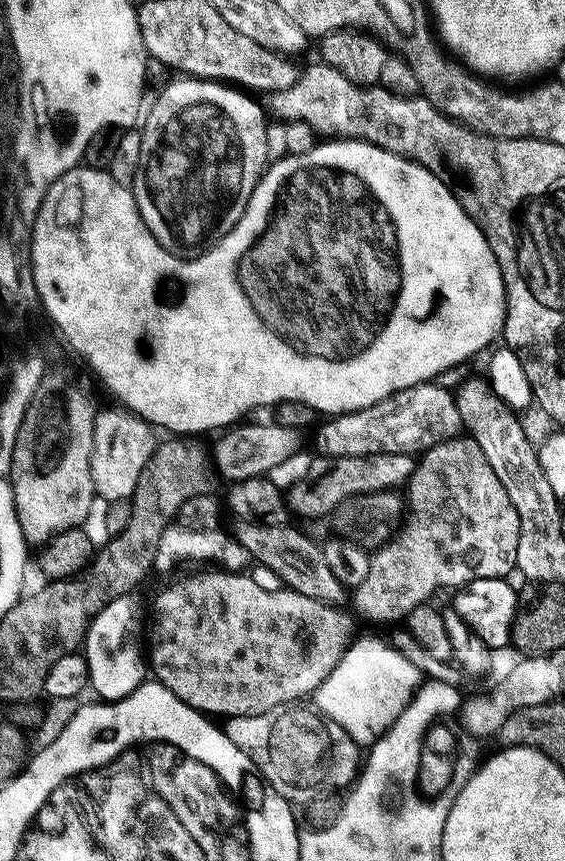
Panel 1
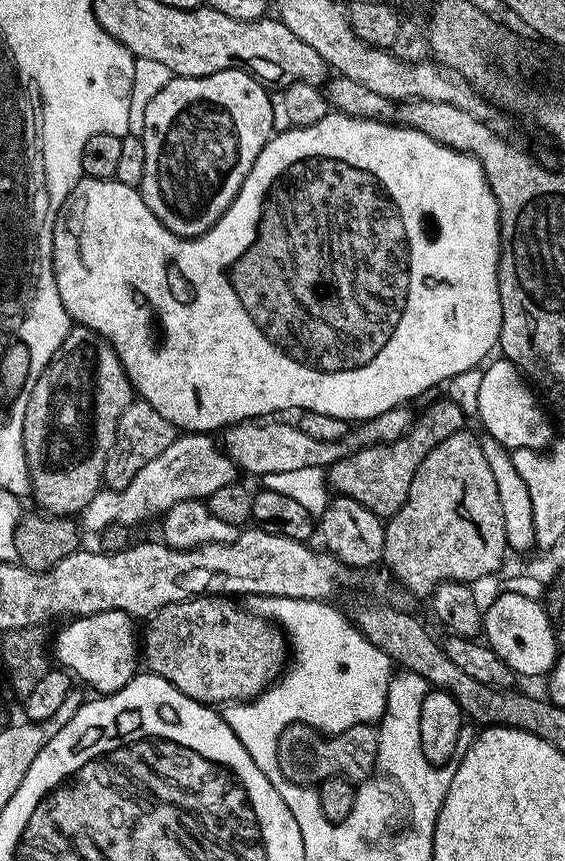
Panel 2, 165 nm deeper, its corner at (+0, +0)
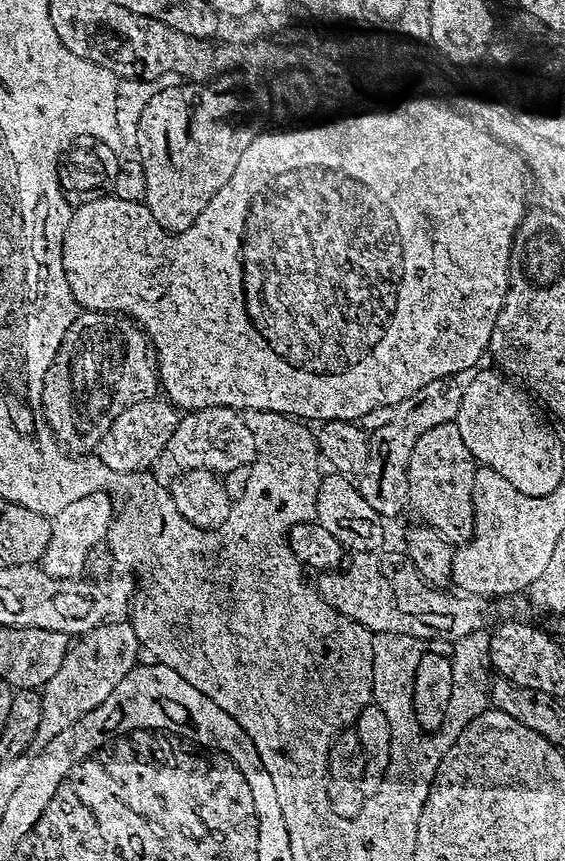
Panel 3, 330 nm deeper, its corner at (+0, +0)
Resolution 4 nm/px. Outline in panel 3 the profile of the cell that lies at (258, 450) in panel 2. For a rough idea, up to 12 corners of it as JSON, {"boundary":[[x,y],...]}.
{"boundary":[[237,409],[181,415],[166,452],[177,469],[225,474],[258,460]]}

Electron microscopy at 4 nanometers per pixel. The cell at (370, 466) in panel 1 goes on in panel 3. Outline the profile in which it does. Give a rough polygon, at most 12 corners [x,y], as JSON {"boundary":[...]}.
{"boundary":[[443,376],[371,429],[376,476],[358,487],[381,518],[409,507],[414,442],[453,423],[464,384]]}

